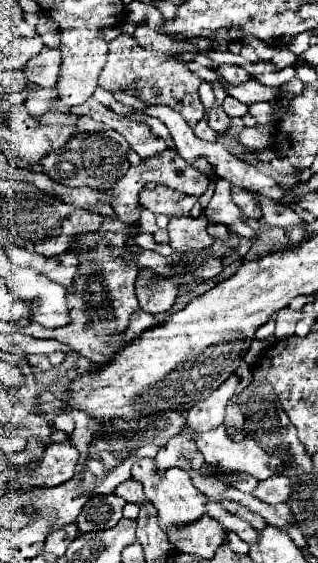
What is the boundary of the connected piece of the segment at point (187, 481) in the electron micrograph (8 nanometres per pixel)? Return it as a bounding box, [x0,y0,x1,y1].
[133,458,207,532]

